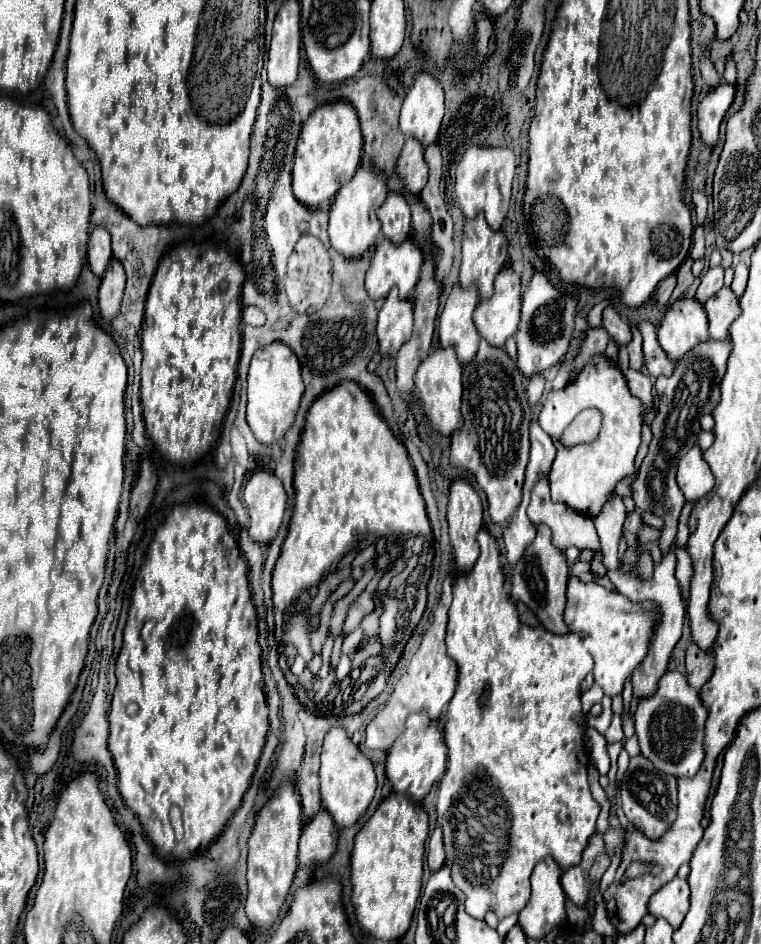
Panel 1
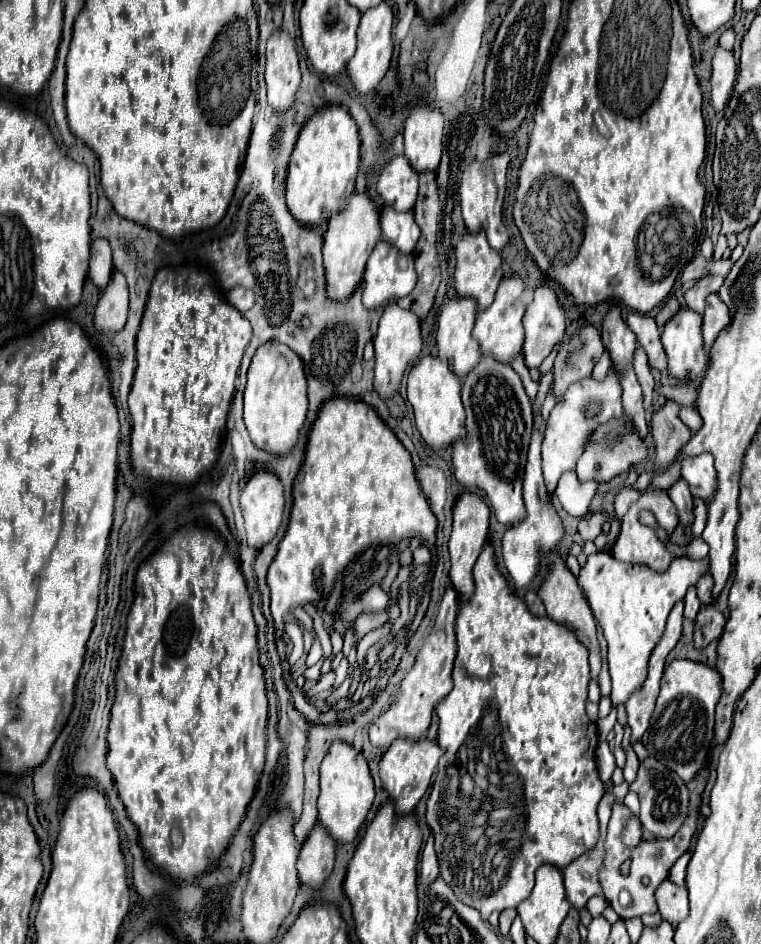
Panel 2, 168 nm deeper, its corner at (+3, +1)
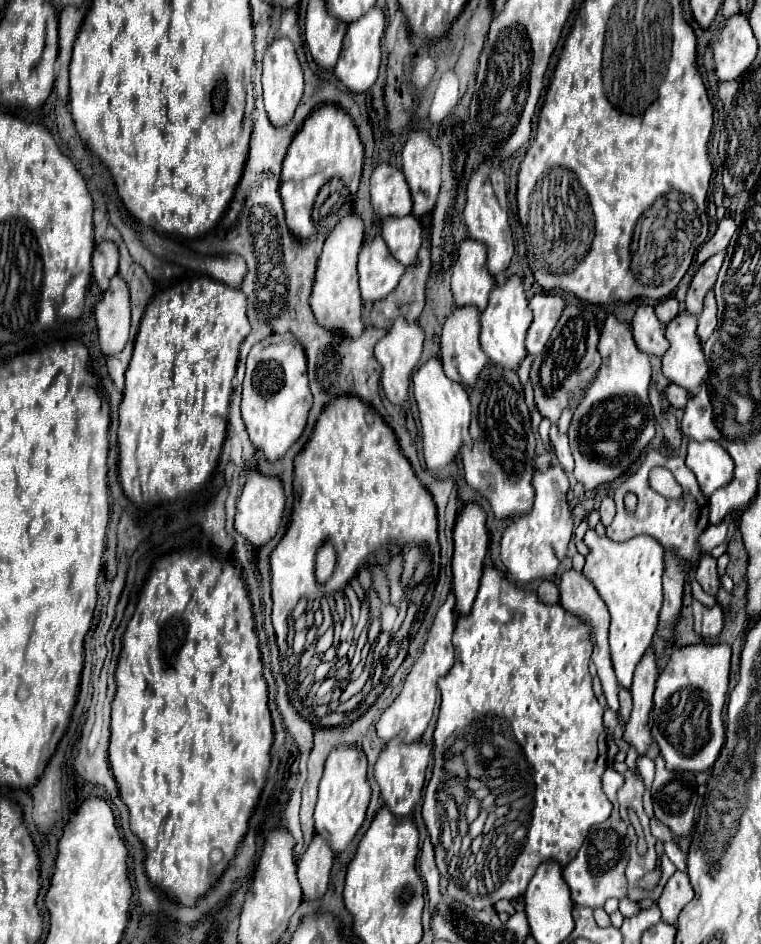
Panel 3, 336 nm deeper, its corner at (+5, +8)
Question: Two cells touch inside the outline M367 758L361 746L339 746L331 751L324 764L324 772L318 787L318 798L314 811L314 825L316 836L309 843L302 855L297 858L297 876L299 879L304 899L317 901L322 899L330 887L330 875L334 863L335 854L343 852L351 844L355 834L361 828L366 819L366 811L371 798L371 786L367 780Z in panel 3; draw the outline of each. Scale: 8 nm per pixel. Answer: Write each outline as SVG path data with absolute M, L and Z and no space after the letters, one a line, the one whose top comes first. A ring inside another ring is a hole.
M339 746L331 751L324 764L314 811L314 825L316 834L328 841L334 854L346 850L366 819L365 812L372 794L367 780L367 761L361 746Z
M316 834L308 846L297 858L297 876L304 899L317 901L326 895L330 887L335 854L320 834Z

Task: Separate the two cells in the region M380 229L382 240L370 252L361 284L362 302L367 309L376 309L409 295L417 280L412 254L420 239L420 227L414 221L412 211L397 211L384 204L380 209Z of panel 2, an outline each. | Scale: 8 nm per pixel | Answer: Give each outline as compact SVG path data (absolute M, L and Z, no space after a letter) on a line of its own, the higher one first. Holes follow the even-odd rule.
M384 204L380 209L380 229L383 241L405 254L413 254L420 239L420 227L412 211L397 211Z
M381 240L375 245L373 252L370 252L365 266L361 284L363 305L367 309L376 309L376 307L396 301L400 297L405 297L415 288L416 280L417 274L412 254L405 254L392 246L392 243Z

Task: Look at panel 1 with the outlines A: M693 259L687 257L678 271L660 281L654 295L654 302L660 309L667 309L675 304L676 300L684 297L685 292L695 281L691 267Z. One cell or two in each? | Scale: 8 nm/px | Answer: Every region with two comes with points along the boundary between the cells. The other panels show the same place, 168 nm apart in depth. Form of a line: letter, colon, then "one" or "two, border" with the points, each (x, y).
A: two, border (677, 271), (676, 284), (662, 306), (663, 308)

